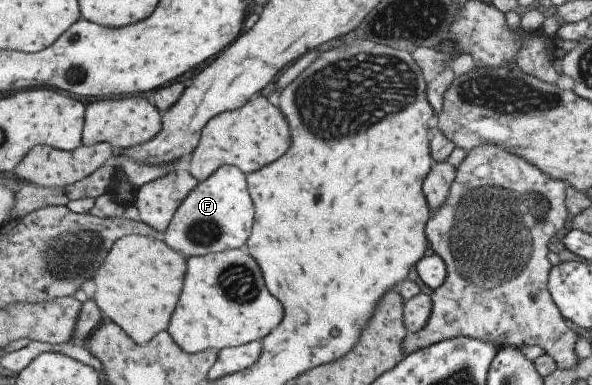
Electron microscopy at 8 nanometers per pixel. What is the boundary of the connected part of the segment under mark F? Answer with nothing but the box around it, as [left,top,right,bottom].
[162,165,254,257]

